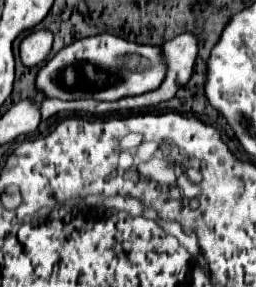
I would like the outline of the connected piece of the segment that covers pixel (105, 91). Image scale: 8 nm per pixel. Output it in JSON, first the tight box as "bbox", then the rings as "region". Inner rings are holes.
{"bbox":[37,33,167,101],"region":[[[111,33],[79,39],[63,47],[37,75],[37,87],[47,97],[63,101],[71,99],[95,99],[95,101],[117,101],[129,95],[149,93],[161,87],[167,75],[167,61],[161,47],[139,45]]]}

